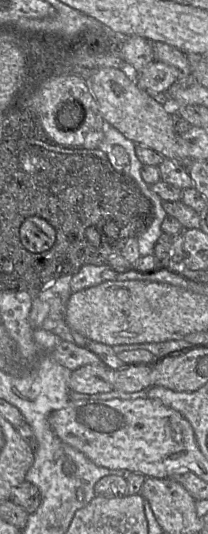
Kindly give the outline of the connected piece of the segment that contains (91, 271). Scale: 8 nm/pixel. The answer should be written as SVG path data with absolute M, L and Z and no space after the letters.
M85 265L81 267L81 269L75 274L75 275L65 275L62 276L55 281L53 281L50 285L48 285L46 288L44 288L42 291L40 291L37 294L33 294L33 300L32 300L32 306L30 310L30 322L34 329L43 329L52 332L53 334L59 336L62 341L72 342L75 345L79 347L86 348L93 352L100 360L101 362L106 365L111 370L118 370L122 369L123 362L117 357L116 353L113 351L113 347L99 343L96 341L93 341L82 334L78 333L77 331L71 329L65 320L65 311L66 311L66 305L69 300L69 297L72 293L97 286L105 281L112 281L112 280L103 280L101 273L107 269L113 269L110 265Z

